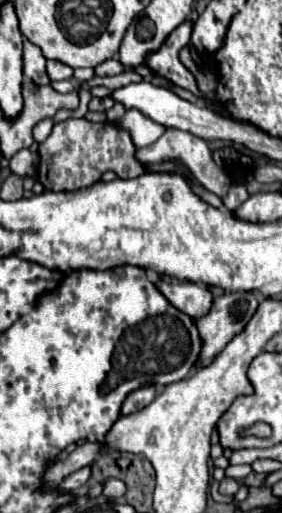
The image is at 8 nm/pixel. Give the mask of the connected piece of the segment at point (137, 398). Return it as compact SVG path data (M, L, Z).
M151 384L151 386L143 386L143 388L131 392L131 394L125 398L125 402L123 402L121 414L131 414L131 412L137 412L137 410L145 408L147 404L153 402L155 392L157 392L157 388L155 388L153 384Z

